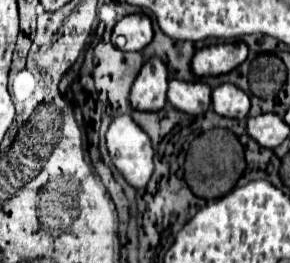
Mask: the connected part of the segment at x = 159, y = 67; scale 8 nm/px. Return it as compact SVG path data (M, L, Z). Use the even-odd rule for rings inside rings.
M150 58L130 90L130 106L140 112L158 112L166 104L168 70L158 58Z

